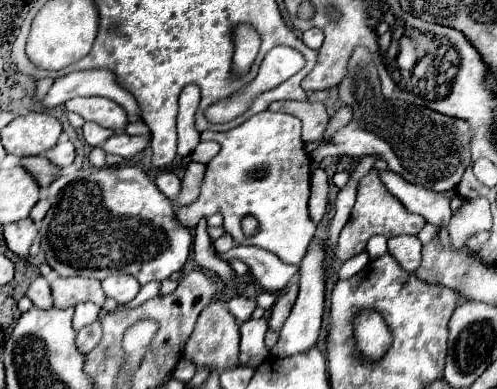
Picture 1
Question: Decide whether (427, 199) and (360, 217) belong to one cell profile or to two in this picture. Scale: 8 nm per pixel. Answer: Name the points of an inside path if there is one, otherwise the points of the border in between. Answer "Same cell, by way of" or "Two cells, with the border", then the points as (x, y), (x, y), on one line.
Two cells, with the border (378, 171), (379, 178), (385, 185), (385, 188), (395, 198), (398, 198), (409, 212), (420, 214), (425, 218), (426, 222)

